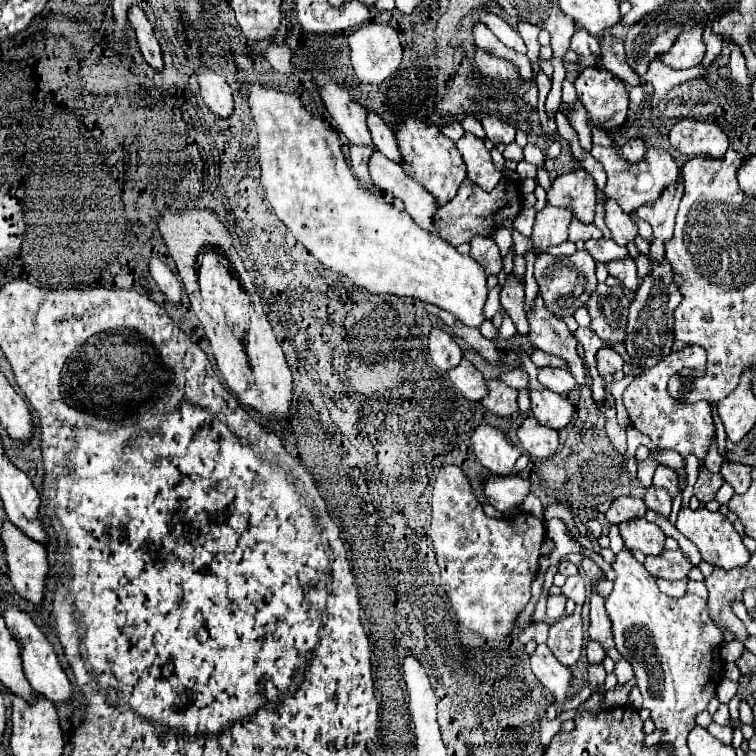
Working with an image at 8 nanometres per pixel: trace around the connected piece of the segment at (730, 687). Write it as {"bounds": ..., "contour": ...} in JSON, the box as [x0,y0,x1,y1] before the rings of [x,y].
{"bounds":[717,680,735,704],"contour":[[[723,680],[723,682],[719,684],[717,694],[719,694],[719,702],[721,702],[721,704],[729,704],[729,700],[735,696],[735,682]]]}

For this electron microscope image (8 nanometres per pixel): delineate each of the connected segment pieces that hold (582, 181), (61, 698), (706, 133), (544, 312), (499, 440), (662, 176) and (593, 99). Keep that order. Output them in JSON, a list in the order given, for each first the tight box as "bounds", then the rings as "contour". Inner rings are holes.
[{"bounds":[547,170,595,224],"contour":[[[573,170],[555,178],[547,200],[551,206],[571,210],[575,220],[591,224],[595,216],[595,182],[589,172]]]},{"bounds":[3,606,71,704],"contour":[[[7,606],[3,610],[3,618],[7,624],[7,630],[11,632],[11,636],[19,642],[21,648],[21,660],[23,660],[23,672],[31,684],[31,688],[39,694],[43,694],[45,698],[51,698],[53,704],[63,704],[71,698],[71,684],[67,674],[63,672],[53,646],[47,642],[47,638],[43,636],[43,632],[35,626],[35,622],[31,620],[31,616],[15,606]]]},{"bounds":[669,120,729,158],"contour":[[[681,120],[669,132],[669,144],[683,156],[707,156],[723,158],[729,140],[717,124],[707,124],[699,120]]]},{"bounds":[527,294,585,386],"contour":[[[537,294],[537,298],[533,300],[533,306],[527,312],[527,322],[529,322],[527,336],[531,344],[547,354],[555,354],[571,362],[569,372],[575,376],[579,386],[585,386],[585,368],[577,356],[575,338],[569,332],[567,324],[547,310],[541,294]]]},{"bounds":[471,424,521,476],"contour":[[[479,424],[471,434],[471,448],[477,460],[497,476],[509,476],[521,456],[519,448],[511,440],[489,424]]]},{"bounds":[591,146,681,212],"contour":[[[593,146],[591,156],[603,164],[605,172],[607,172],[607,184],[605,184],[605,194],[613,200],[619,202],[619,206],[623,208],[623,212],[633,212],[637,210],[641,204],[647,202],[655,202],[667,188],[677,186],[681,180],[681,170],[675,164],[675,160],[671,158],[669,152],[665,150],[657,150],[657,148],[649,148],[649,152],[645,154],[645,158],[637,164],[627,164],[621,158],[621,152],[615,152],[613,148],[603,148],[603,146]]]},{"bounds":[575,68,629,130],"contour":[[[585,68],[575,80],[579,100],[589,112],[589,120],[605,130],[619,128],[627,118],[629,94],[625,84],[605,68]]]}]

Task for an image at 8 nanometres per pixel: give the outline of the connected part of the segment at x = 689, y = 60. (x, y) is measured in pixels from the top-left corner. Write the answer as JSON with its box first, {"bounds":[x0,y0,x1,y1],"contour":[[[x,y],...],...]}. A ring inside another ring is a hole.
{"bounds":[661,28,705,70],"contour":[[[695,28],[695,30],[689,30],[689,32],[683,32],[677,40],[675,40],[675,46],[661,54],[661,62],[675,68],[675,70],[687,70],[687,68],[693,68],[701,62],[705,54],[705,44],[703,44],[703,30],[701,28]]]}

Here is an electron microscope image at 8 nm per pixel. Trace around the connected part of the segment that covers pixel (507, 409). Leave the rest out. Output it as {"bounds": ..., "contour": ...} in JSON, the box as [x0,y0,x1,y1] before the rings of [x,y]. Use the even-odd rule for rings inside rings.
{"bounds":[481,378,517,416],"contour":[[[493,378],[487,380],[489,394],[481,400],[485,408],[489,408],[497,416],[511,416],[517,412],[517,390],[507,386],[503,380]]]}

